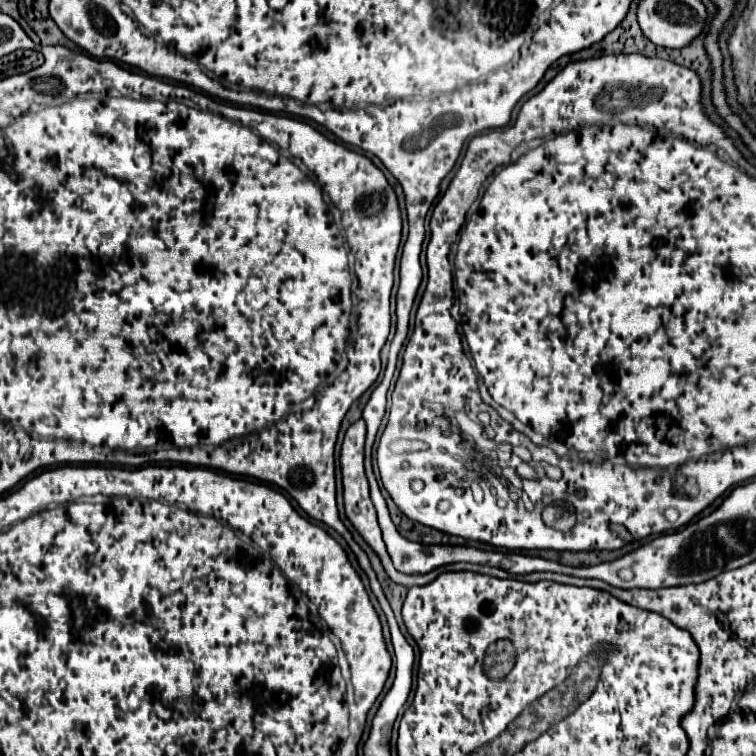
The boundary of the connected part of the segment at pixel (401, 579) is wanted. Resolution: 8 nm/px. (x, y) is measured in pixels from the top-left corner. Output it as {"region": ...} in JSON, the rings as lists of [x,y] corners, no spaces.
{"region":[[[364,419],[356,421],[350,425],[350,429],[346,431],[346,437],[344,437],[344,443],[342,443],[342,455],[340,455],[340,465],[342,465],[342,483],[344,483],[344,507],[346,507],[346,515],[348,519],[352,521],[352,525],[360,531],[360,535],[366,539],[366,543],[378,553],[378,557],[382,559],[382,565],[388,573],[388,577],[394,581],[394,583],[400,583],[404,587],[412,587],[412,585],[428,585],[432,583],[440,573],[444,571],[474,571],[474,573],[484,573],[484,575],[492,575],[492,577],[498,577],[498,579],[520,579],[520,581],[538,581],[536,573],[526,573],[522,577],[514,577],[512,573],[504,571],[504,569],[498,569],[498,567],[484,567],[484,565],[470,565],[470,563],[454,563],[454,565],[444,565],[444,567],[438,567],[426,575],[406,575],[406,573],[400,573],[394,569],[392,565],[392,559],[384,547],[384,539],[382,539],[382,531],[380,531],[380,525],[378,525],[378,519],[376,519],[376,509],[370,501],[370,491],[368,491],[368,479],[364,475],[364,439],[366,439],[366,423]]]}

